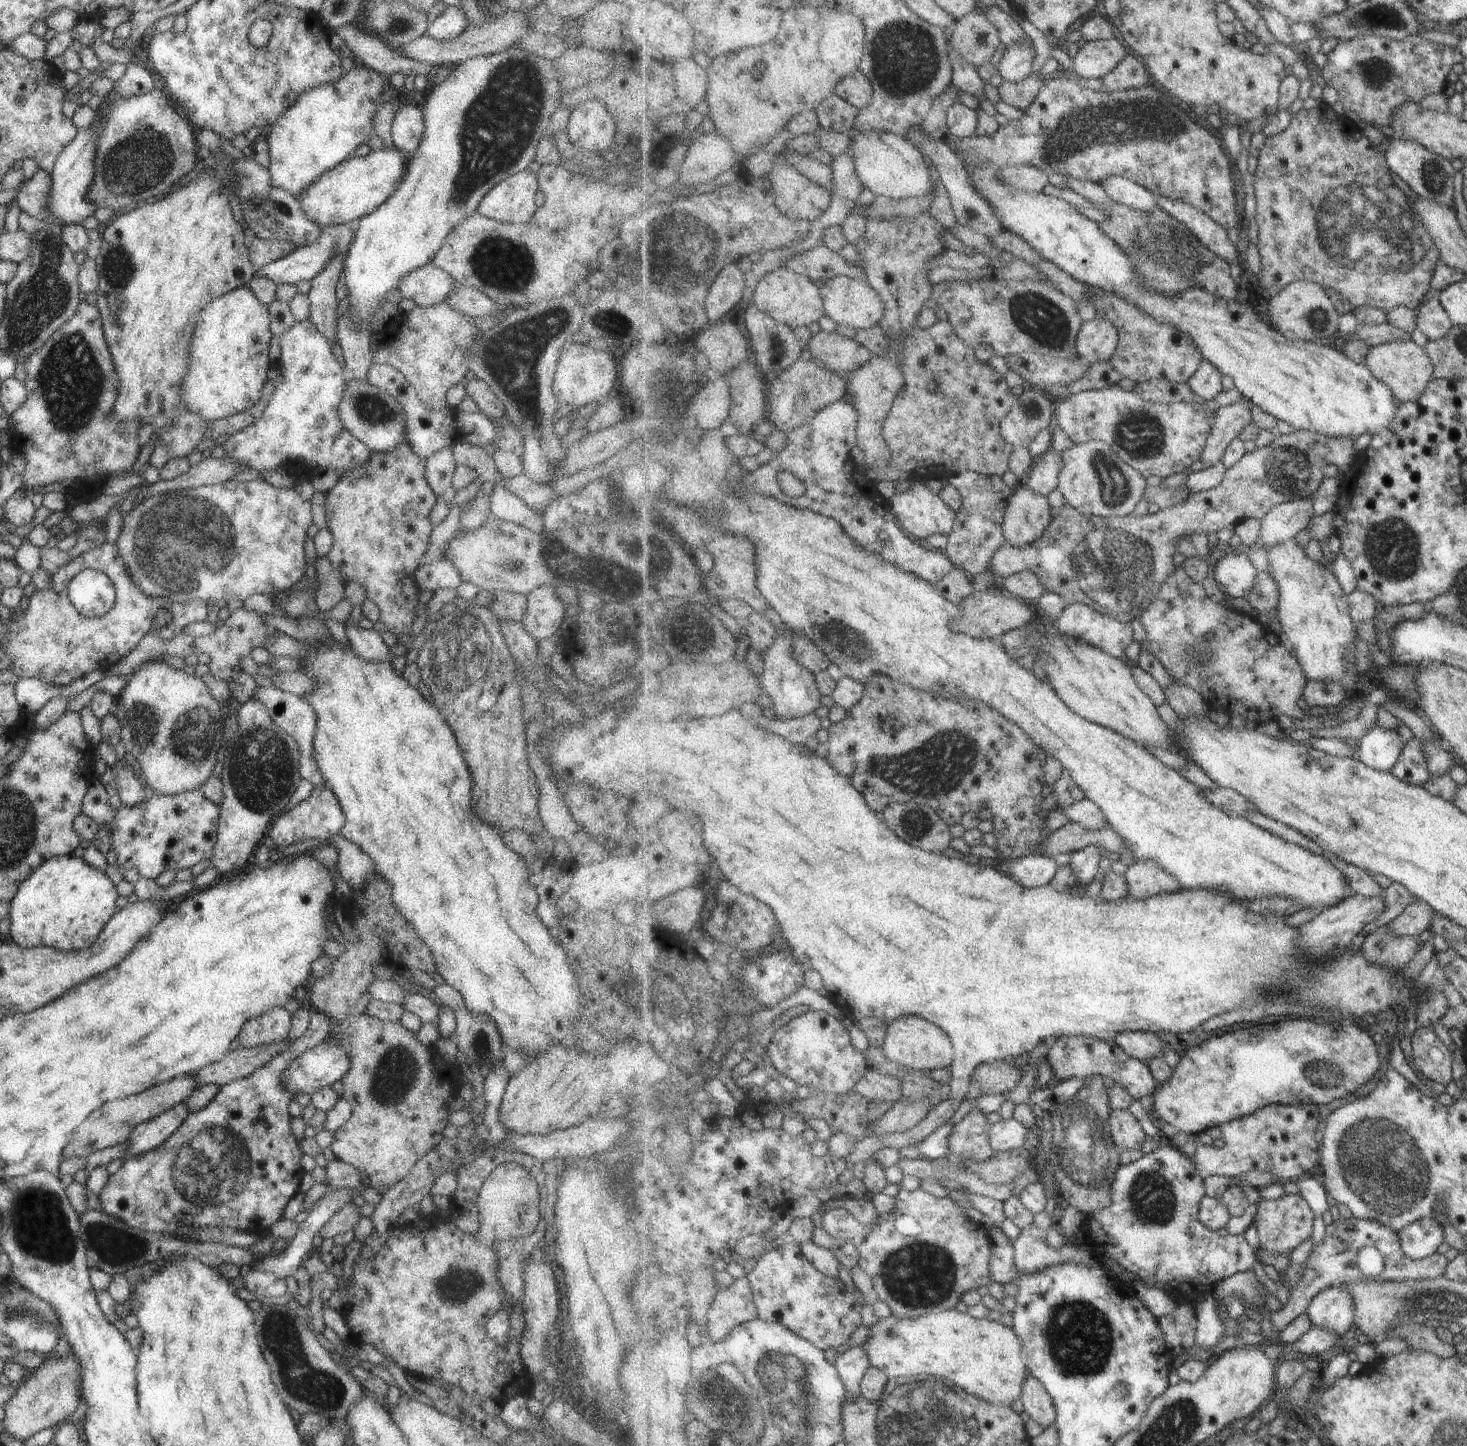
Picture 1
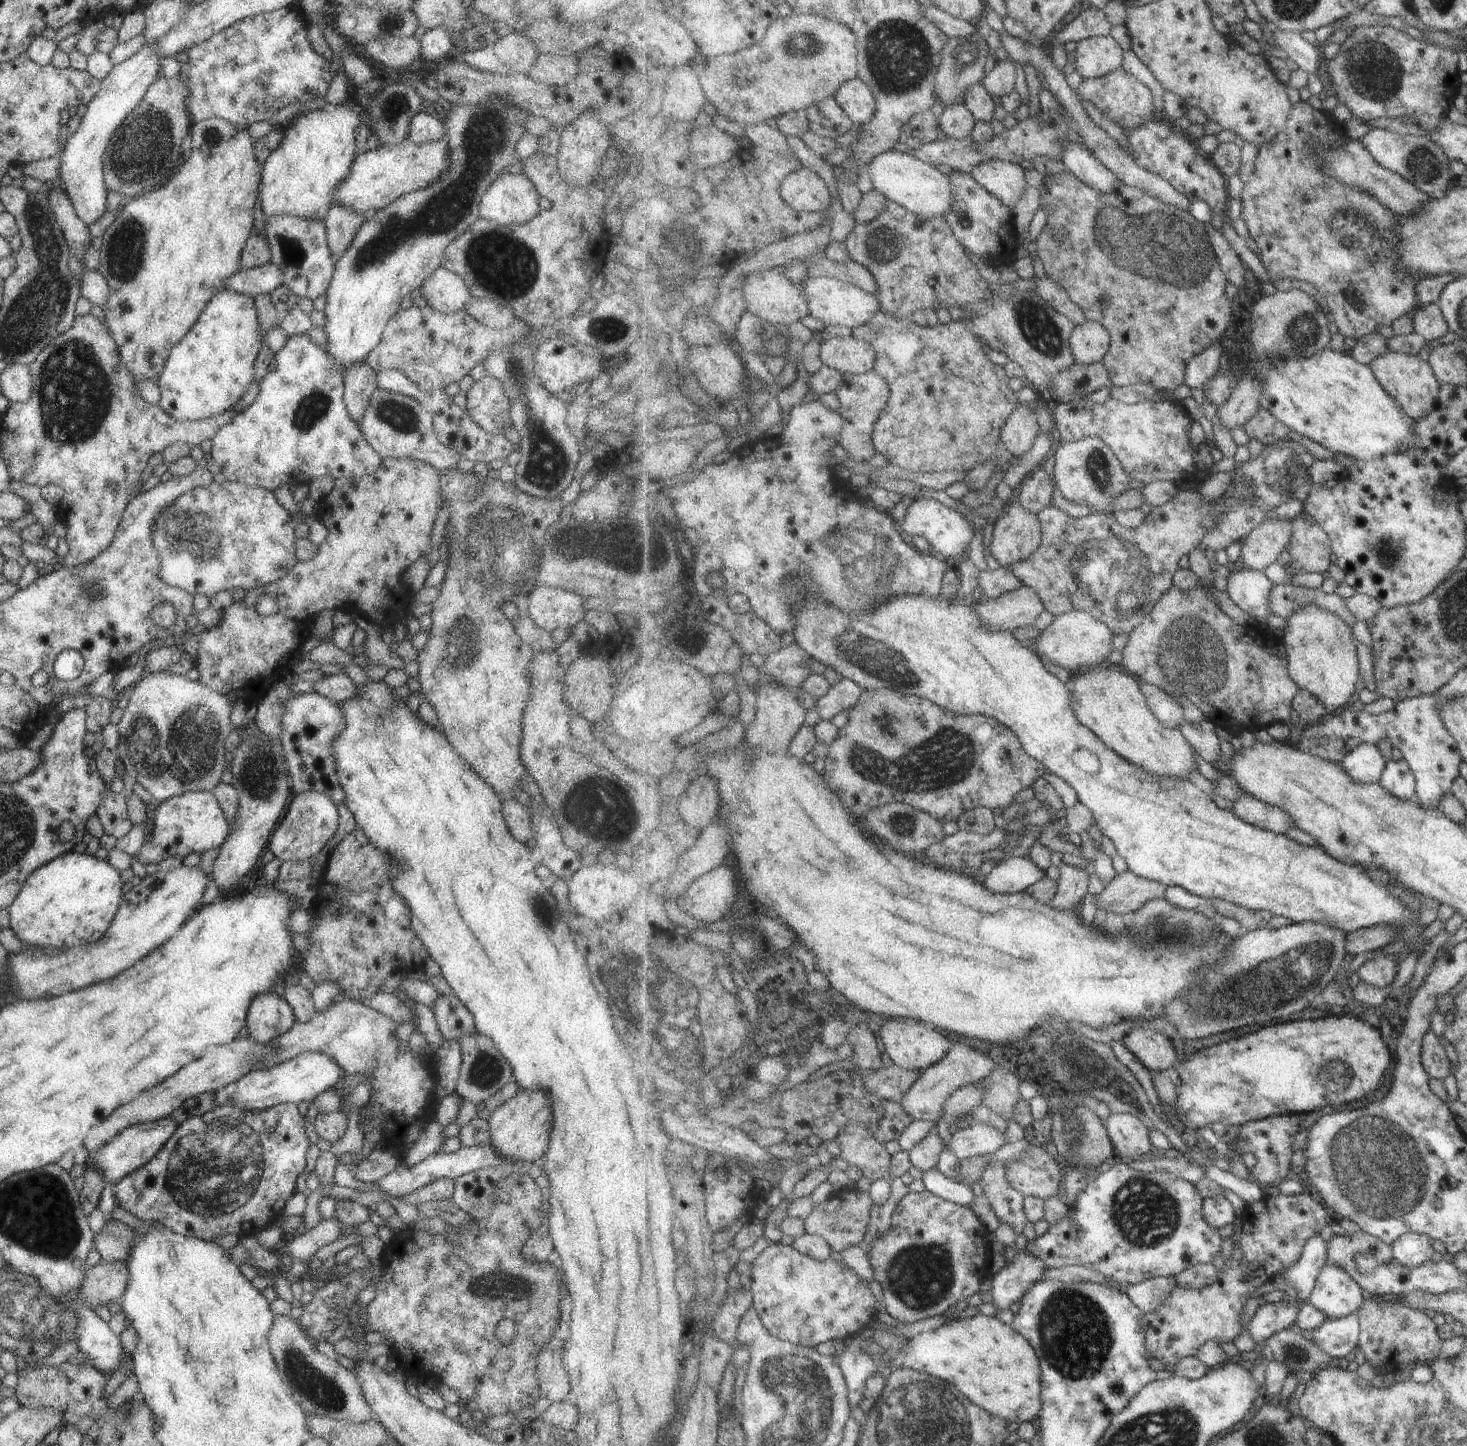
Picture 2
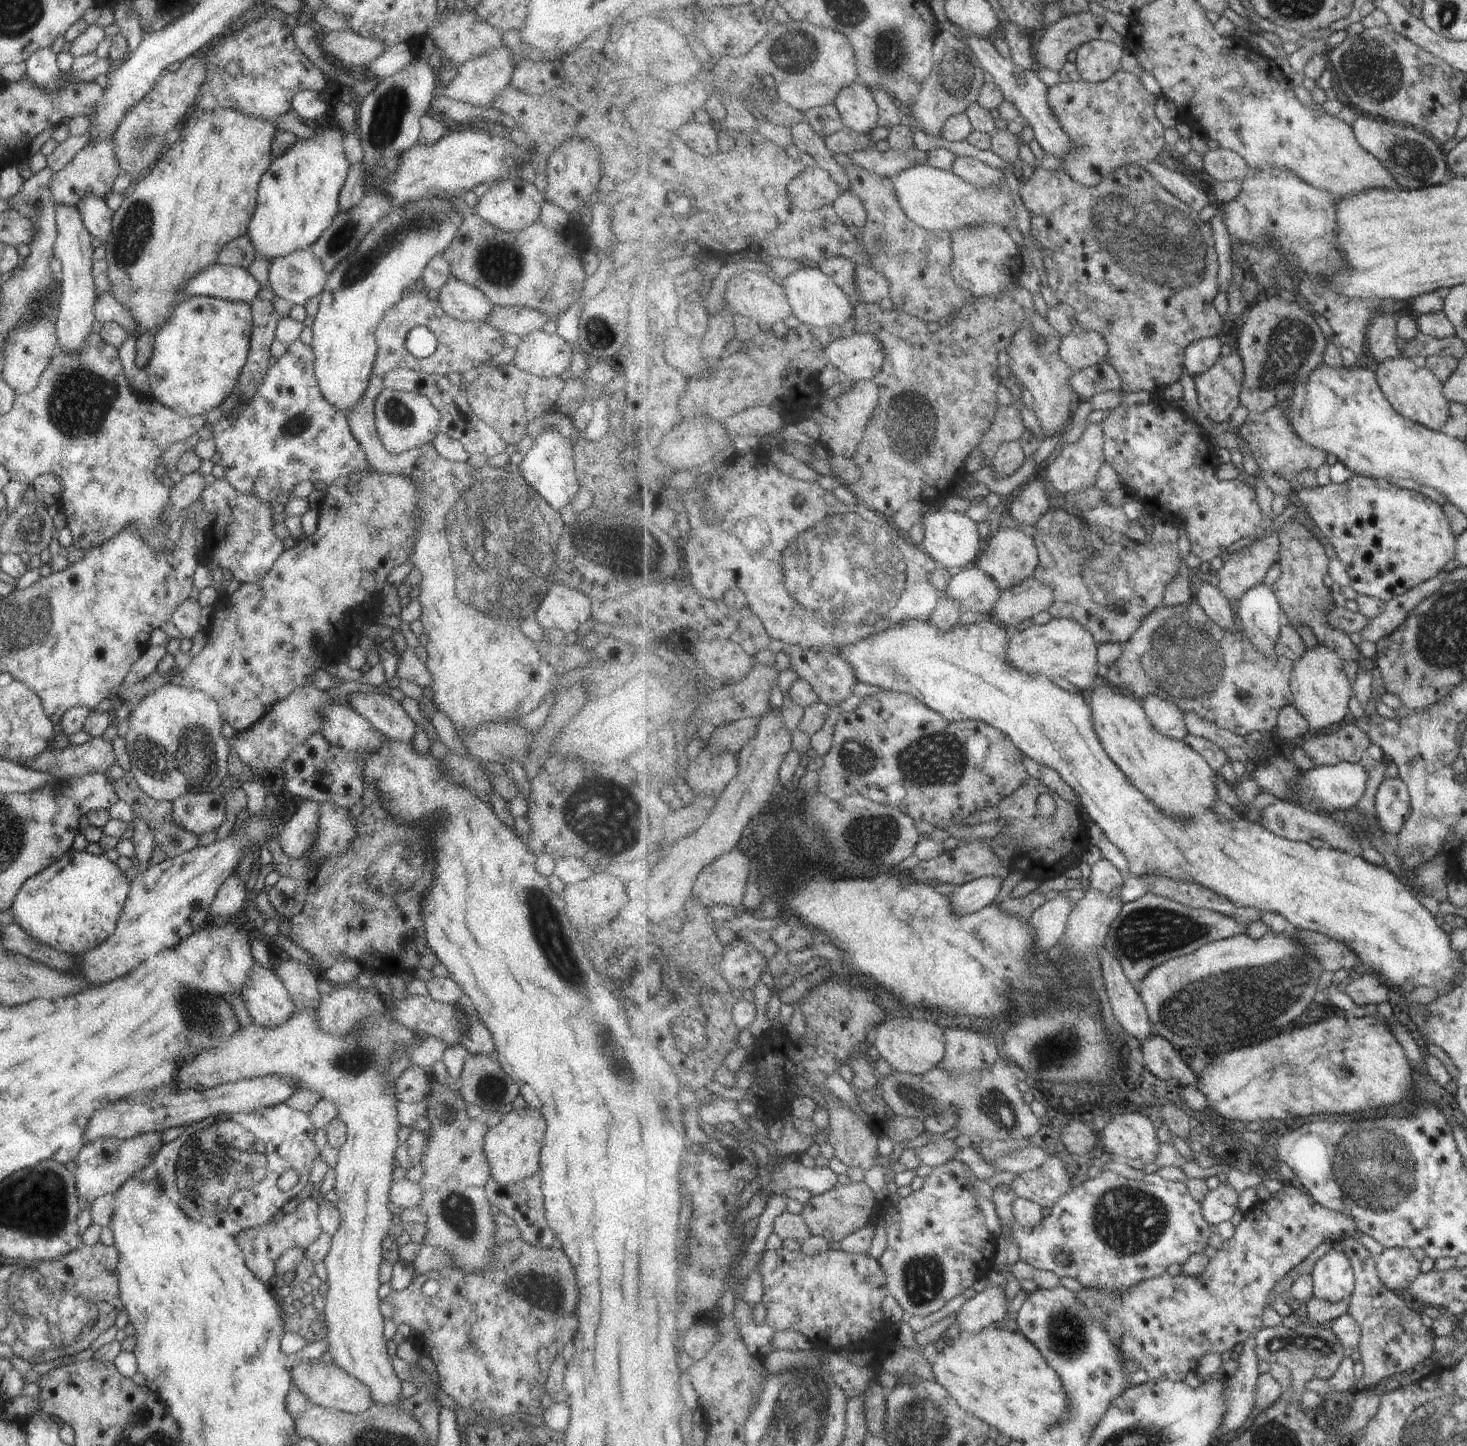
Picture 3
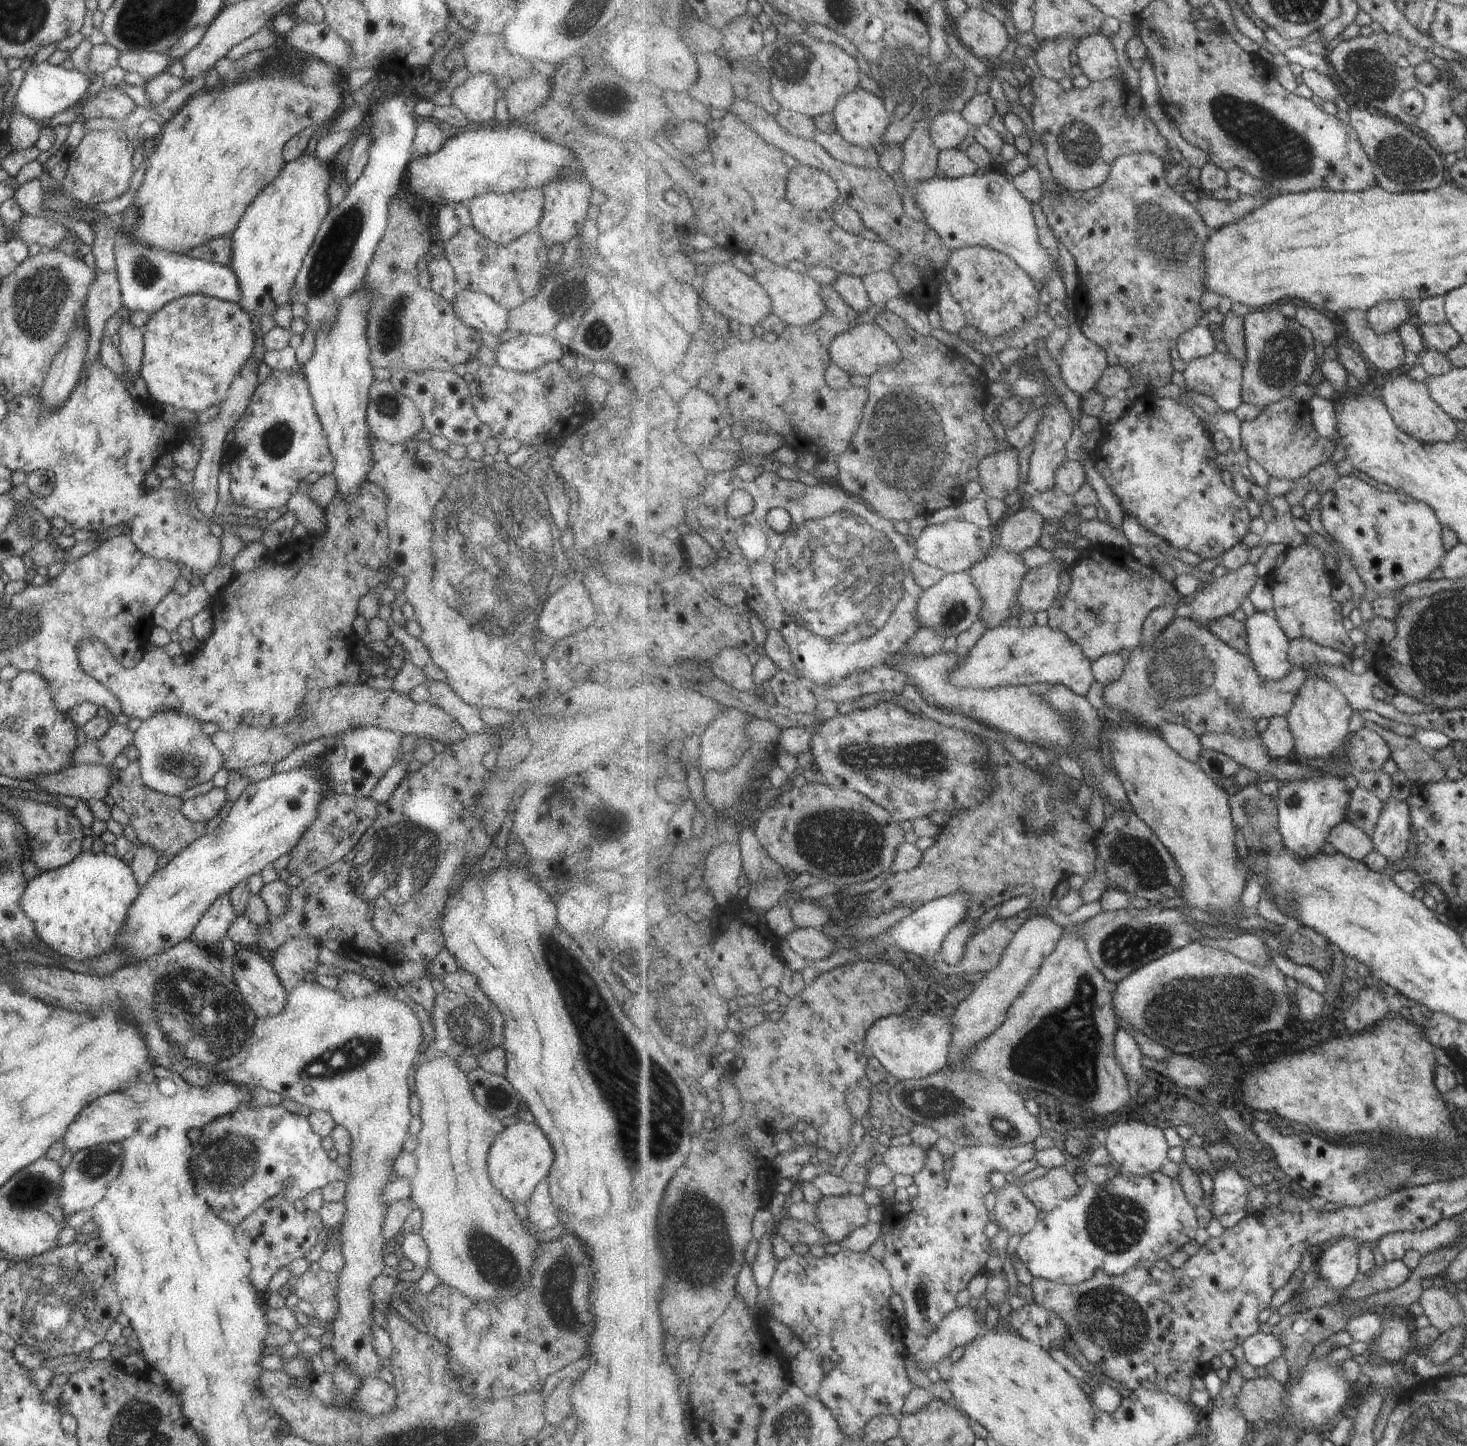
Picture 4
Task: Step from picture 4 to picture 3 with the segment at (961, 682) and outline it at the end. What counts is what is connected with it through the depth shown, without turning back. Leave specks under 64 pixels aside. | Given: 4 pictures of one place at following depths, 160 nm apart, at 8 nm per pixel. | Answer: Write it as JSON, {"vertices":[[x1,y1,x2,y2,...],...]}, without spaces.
{"vertices":[[1072,618,1053,619,1043,626,1032,625,1027,630,1011,631,1008,658,1014,666,1030,674,1042,674,1051,680,1062,677,1088,696,1097,687,1100,677,1100,646,1094,634]]}

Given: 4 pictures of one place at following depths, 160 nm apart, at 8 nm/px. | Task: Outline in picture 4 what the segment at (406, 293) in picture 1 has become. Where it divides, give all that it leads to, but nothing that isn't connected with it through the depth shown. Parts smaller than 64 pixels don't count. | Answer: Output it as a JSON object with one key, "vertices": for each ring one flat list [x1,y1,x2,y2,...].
{"vertices":[[461,288,451,304,455,314,471,329,504,332,508,328,508,309,480,292]]}

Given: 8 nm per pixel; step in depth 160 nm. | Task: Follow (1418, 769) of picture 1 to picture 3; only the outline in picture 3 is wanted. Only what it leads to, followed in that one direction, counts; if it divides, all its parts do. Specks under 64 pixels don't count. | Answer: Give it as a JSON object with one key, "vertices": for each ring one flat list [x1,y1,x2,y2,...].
{"vertices":[[1401,776,1387,779,1382,784,1376,807,1382,831,1393,838,1400,836,1413,812,1410,788]]}

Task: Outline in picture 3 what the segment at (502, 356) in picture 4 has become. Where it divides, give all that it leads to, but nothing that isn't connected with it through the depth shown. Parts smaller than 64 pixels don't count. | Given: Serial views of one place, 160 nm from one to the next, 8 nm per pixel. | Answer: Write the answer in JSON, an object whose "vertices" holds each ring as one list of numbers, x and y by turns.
{"vertices":[[538,329,522,336,511,364,536,377,560,377,571,366,575,350,576,346,566,342,558,332,549,334]]}

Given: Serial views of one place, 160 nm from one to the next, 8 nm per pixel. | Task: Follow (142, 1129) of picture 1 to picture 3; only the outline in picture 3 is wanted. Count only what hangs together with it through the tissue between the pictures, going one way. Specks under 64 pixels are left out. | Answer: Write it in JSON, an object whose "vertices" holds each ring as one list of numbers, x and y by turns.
{"vertices":[[150,1132,126,1140,98,1138,94,1142,86,1143,75,1159,75,1192,90,1201,106,1194,113,1194,136,1170,142,1170,146,1166,146,1160,152,1154,161,1150,161,1137,161,1132]]}

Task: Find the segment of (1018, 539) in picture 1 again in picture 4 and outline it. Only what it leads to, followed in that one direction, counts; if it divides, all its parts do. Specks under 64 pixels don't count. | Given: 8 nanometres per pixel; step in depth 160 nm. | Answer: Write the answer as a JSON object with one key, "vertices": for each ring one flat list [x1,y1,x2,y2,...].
{"vertices":[[1001,546,997,547,996,554,990,554,986,560,982,560,980,564,972,568,970,572,972,580,978,586,978,592,980,592,982,602,984,602,981,621,987,630,1004,627,1004,624,1014,624,1012,620,1014,610,1012,608,1019,606,1022,588,1026,576,1029,575,1031,570,1030,566,1026,564,1023,554,1008,552]]}

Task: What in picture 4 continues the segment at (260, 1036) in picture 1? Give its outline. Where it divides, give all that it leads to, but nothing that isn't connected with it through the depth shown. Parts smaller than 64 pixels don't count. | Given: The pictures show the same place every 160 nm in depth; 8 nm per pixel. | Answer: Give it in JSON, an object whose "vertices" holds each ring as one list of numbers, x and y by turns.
{"vertices":[[241,946,237,948,237,953,231,960,234,964,234,983,238,986,240,994,246,998,246,1002,250,1004,250,1008,252,1008,256,1017,271,1018,280,1014,284,1010,284,1006,287,1006,287,995,289,993,280,983,270,962,270,956,251,946]]}

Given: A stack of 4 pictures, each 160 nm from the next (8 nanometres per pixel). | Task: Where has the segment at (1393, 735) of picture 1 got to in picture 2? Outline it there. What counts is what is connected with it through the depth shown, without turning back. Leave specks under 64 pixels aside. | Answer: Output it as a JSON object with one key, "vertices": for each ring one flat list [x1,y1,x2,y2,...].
{"vertices":[[1363,743,1340,762,1340,766,1360,784,1381,782,1388,764,1376,743]]}

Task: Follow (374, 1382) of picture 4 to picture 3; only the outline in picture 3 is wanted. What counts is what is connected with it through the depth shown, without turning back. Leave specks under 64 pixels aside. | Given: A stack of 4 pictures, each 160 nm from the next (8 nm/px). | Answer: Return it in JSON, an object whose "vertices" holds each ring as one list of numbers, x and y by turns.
{"vertices":[[300,1360,298,1364,294,1364,291,1376,291,1380,294,1380,294,1384,304,1392,304,1396,310,1402,314,1402,314,1404,318,1404,323,1408,361,1414,375,1404,374,1400,372,1400,372,1392,370,1392,370,1388,366,1384,362,1384,360,1380,349,1376,334,1364,324,1364,324,1362,318,1360]]}

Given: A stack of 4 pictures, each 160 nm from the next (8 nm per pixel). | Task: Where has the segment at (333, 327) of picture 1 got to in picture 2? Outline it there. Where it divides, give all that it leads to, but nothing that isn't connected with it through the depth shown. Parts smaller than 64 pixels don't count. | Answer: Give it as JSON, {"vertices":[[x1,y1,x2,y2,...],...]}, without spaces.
{"vertices":[[332,204,324,221,327,232,328,248,332,252,334,262,348,250,360,225,366,220,362,214,356,214,340,204]]}

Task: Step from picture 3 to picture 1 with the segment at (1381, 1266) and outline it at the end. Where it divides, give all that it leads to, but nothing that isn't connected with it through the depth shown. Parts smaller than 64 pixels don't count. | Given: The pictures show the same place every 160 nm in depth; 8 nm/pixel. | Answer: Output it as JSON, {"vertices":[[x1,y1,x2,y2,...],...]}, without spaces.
{"vertices":[[1426,1218,1410,1224,1399,1236,1406,1256,1412,1260,1426,1260,1437,1252,1446,1232,1434,1218]]}

